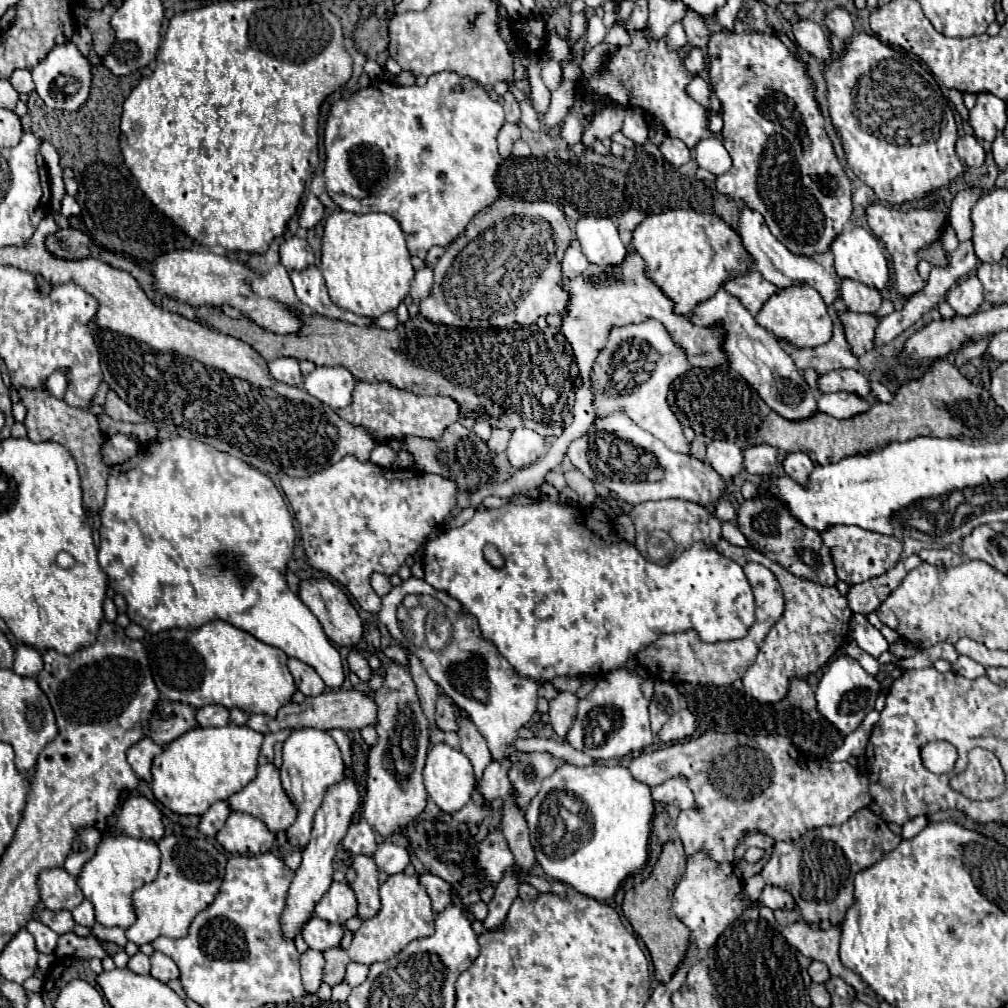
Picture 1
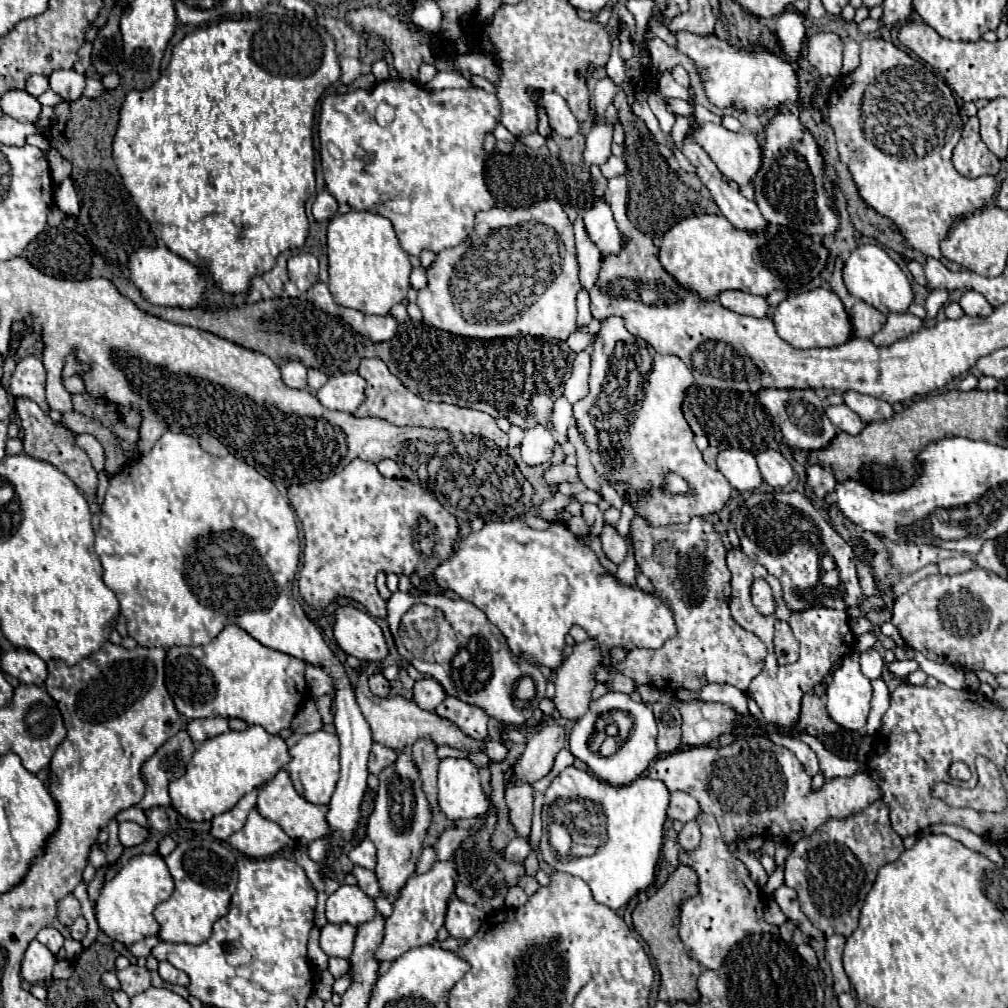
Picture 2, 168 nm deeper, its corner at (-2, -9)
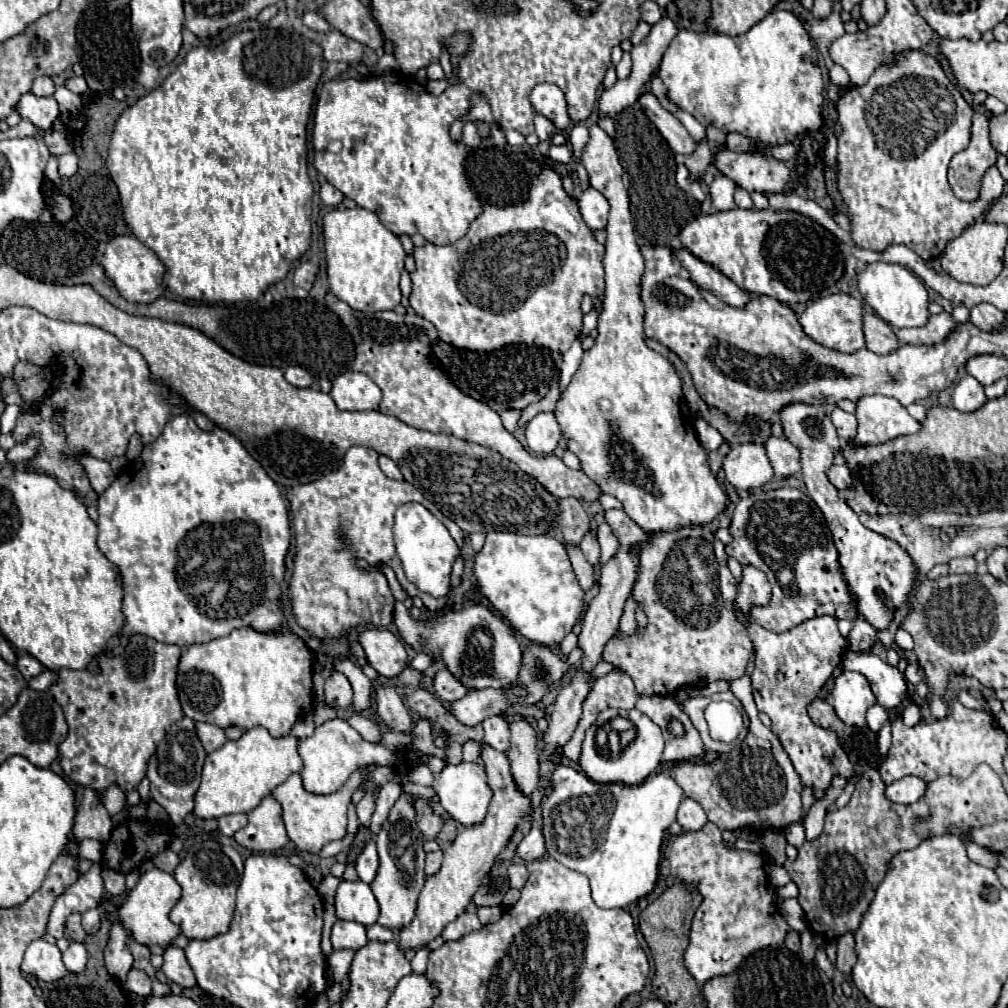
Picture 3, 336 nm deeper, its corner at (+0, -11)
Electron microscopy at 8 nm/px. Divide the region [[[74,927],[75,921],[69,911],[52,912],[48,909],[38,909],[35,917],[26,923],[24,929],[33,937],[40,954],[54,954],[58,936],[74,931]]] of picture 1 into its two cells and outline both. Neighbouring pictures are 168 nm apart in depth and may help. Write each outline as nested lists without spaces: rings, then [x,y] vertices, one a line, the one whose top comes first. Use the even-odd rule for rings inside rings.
[[[38,909],[35,912],[35,917],[38,918],[43,925],[47,925],[52,929],[57,936],[63,935],[69,931],[74,931],[75,921],[69,911],[49,911],[48,909]]]
[[[36,917],[30,919],[24,929],[27,929],[33,937],[36,949],[40,954],[54,954],[57,948],[57,933],[49,929],[47,925],[43,925]]]

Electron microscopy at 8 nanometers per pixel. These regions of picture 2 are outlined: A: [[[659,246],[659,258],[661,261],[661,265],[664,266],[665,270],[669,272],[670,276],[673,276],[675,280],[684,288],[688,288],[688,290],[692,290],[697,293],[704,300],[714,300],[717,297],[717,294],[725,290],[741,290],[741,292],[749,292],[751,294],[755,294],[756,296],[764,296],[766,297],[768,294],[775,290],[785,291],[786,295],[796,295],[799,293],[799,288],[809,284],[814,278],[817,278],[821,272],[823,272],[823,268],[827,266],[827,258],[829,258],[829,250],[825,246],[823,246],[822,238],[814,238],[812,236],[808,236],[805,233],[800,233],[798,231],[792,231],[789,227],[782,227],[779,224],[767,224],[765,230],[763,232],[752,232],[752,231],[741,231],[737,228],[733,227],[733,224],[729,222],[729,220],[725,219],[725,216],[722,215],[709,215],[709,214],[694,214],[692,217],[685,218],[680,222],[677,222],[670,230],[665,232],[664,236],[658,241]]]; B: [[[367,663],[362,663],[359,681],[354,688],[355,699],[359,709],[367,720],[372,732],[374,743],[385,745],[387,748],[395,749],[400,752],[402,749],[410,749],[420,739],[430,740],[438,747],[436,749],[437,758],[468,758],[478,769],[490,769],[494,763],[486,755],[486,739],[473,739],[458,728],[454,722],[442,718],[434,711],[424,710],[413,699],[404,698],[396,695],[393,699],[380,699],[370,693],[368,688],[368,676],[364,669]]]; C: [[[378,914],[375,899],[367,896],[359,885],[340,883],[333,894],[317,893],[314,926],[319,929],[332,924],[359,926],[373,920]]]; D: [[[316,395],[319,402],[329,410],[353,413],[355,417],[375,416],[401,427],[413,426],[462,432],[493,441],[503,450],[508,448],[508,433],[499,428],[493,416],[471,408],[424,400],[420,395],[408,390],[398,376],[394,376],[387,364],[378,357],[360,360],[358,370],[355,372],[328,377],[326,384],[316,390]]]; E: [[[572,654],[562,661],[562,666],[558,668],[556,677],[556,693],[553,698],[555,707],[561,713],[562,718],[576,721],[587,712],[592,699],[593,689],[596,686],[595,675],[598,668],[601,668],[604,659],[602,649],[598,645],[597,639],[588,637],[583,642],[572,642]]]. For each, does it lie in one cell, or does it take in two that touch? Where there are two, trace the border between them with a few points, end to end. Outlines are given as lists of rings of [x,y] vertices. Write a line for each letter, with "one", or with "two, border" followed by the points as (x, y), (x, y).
A: one
B: two, border (438, 746), (445, 744), (461, 748), (468, 757)
C: two, border (328, 895), (325, 900), (325, 917), (328, 922)
D: two, border (355, 371), (366, 383), (364, 390), (365, 399), (352, 412)
E: one

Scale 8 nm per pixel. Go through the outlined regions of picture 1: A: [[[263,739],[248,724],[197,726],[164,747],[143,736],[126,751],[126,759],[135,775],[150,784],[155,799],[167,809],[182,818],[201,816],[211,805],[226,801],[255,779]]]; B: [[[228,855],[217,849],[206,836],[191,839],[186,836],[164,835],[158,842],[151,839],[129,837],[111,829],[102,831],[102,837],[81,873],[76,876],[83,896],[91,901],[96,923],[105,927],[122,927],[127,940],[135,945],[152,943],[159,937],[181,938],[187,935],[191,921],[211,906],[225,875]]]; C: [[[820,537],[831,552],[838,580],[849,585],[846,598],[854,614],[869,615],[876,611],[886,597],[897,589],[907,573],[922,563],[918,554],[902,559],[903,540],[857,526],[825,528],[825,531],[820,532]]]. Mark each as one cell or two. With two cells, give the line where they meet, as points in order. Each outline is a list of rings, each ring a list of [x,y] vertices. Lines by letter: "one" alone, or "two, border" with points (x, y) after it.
A: two, border (163, 747), (152, 759), (149, 783)
B: two, border (158, 842), (157, 874), (151, 882), (142, 884), (130, 895), (135, 918), (124, 930)
C: two, border (902, 559), (881, 574), (849, 586)

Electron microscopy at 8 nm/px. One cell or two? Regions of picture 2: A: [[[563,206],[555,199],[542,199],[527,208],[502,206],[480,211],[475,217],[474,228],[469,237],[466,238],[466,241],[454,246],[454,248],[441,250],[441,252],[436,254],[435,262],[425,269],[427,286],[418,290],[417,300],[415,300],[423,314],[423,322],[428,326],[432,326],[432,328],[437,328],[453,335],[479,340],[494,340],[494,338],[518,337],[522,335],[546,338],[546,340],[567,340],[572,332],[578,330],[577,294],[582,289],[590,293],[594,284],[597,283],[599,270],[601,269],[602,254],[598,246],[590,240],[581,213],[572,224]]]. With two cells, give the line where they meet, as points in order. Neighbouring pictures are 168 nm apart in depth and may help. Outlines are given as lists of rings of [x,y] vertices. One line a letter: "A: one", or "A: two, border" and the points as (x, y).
A: two, border (573, 224), (578, 277), (582, 288)

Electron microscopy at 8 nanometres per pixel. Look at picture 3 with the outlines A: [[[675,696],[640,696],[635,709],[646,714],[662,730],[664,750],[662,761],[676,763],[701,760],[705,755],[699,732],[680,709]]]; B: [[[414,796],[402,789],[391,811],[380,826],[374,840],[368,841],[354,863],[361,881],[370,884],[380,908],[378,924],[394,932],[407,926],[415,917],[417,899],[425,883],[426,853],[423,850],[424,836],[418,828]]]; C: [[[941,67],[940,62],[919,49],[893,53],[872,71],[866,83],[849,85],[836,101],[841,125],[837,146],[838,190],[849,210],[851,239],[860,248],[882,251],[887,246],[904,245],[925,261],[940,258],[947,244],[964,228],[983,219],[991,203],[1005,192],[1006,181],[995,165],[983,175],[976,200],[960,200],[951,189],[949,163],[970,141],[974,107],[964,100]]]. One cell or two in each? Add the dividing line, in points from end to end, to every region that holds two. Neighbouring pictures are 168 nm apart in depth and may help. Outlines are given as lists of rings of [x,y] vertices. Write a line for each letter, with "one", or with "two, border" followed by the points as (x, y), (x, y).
A: one
B: two, border (374, 840), (378, 866), (370, 883)
C: one

